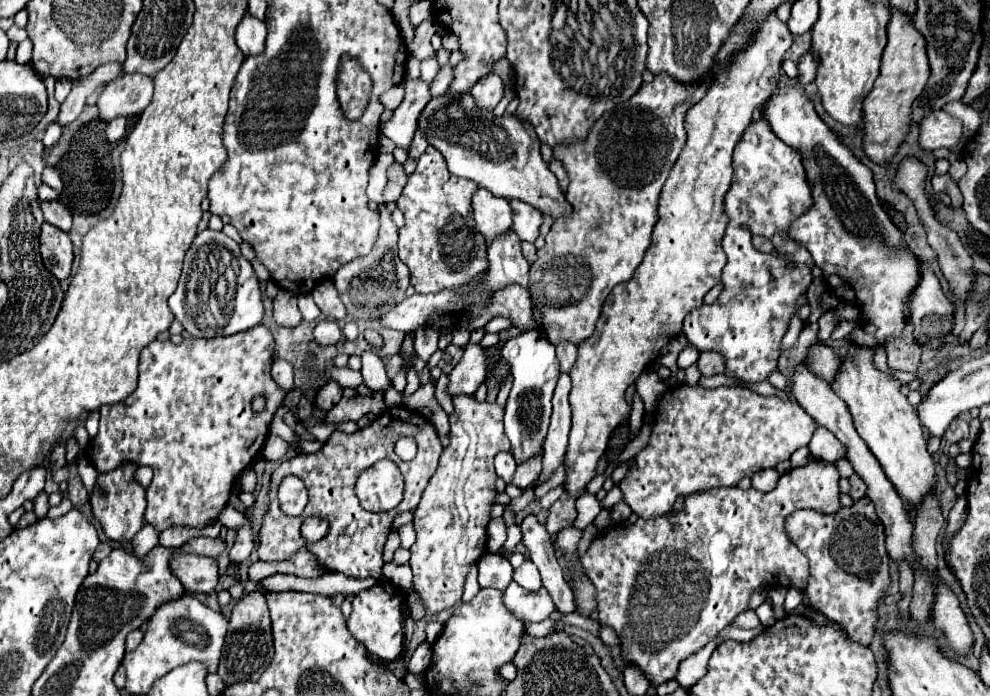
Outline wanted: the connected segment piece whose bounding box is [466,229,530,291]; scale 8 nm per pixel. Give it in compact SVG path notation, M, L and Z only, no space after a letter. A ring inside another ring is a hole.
M510 229L506 237L498 237L498 241L492 241L488 247L488 271L484 275L484 281L472 281L466 291L470 289L486 289L486 291L498 291L506 285L518 283L522 287L530 287L528 281L528 269L530 265L522 257L520 251L520 239Z

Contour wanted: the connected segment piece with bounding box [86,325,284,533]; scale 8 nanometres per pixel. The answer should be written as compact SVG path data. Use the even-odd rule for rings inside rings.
M262 325L230 337L184 339L178 345L172 341L152 341L140 353L136 391L126 397L126 401L102 405L98 435L86 449L88 461L98 473L114 471L122 463L152 467L154 477L146 489L148 509L144 517L158 533L174 525L190 525L198 529L210 525L210 521L216 521L226 507L236 477L240 477L240 473L244 473L260 455L268 437L270 421L284 401L284 391L278 389L270 375L272 353L272 333ZM256 393L266 395L266 409L262 413L252 411L252 397Z

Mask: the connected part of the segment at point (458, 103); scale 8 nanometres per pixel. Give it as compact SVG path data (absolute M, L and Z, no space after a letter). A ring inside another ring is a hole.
M446 91L428 101L422 117L418 117L418 131L444 155L452 175L472 179L498 197L530 203L552 217L570 211L554 173L540 155L540 141L534 127L528 121L518 121L514 113L496 117L492 109L478 109L470 93L466 93L466 97L450 97Z

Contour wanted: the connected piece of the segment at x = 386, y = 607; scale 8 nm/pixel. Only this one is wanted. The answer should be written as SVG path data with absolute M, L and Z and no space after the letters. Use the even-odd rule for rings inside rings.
M382 581L374 585L368 591L360 591L352 599L352 613L348 617L348 629L350 633L372 653L374 657L390 663L398 659L402 653L404 643L404 629L402 629L402 607L404 607L404 595L398 587L394 587L390 581Z

